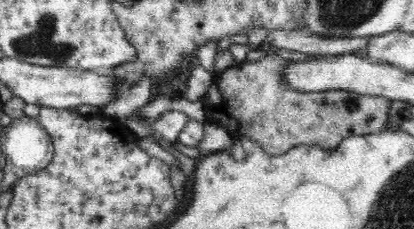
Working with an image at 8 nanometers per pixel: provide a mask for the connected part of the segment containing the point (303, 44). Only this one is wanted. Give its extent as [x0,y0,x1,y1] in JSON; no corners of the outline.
[263,29,368,55]

